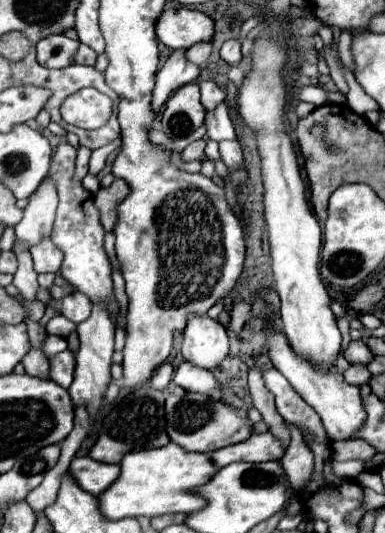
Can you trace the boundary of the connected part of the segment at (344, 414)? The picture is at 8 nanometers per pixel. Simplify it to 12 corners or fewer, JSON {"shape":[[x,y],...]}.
{"shape":[[272,330],[272,364],[316,410],[330,440],[364,426],[360,390],[316,372]]}

